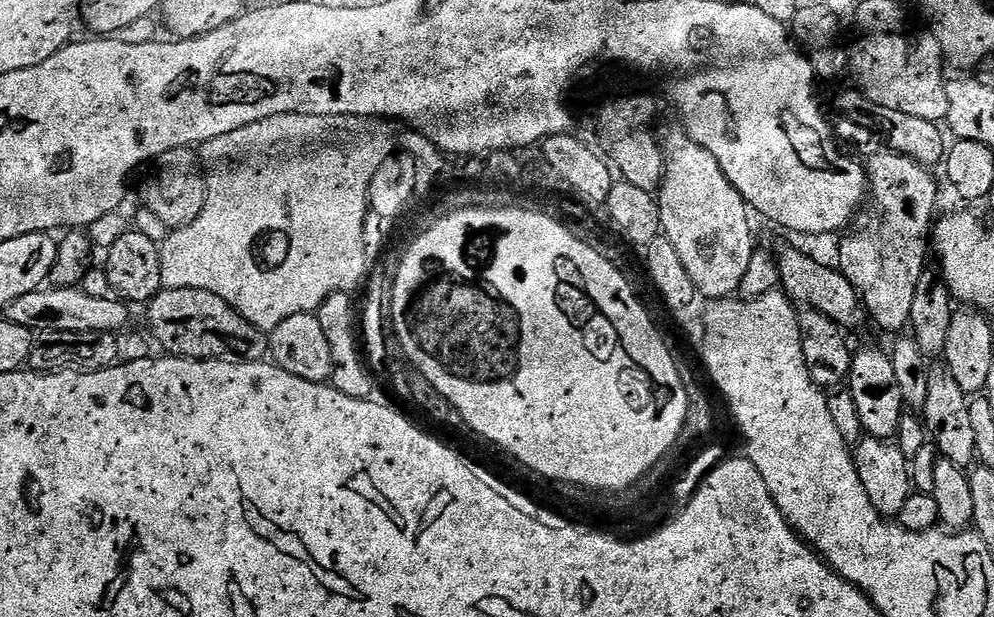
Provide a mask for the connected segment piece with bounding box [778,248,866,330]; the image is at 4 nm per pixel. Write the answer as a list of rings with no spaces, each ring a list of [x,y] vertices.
[[[784,248],[778,252],[780,262],[780,288],[789,300],[800,306],[807,306],[834,318],[840,327],[853,330],[866,320],[860,293],[852,283],[835,267],[827,268],[812,256],[799,252],[796,248]]]

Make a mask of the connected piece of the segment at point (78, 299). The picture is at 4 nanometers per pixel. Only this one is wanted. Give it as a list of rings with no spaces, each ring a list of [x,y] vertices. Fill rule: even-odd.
[[[45,286],[24,294],[6,310],[7,319],[18,326],[28,328],[34,334],[59,334],[62,332],[119,333],[125,331],[130,320],[131,307],[122,299],[95,296],[84,291],[83,287],[58,288]]]

